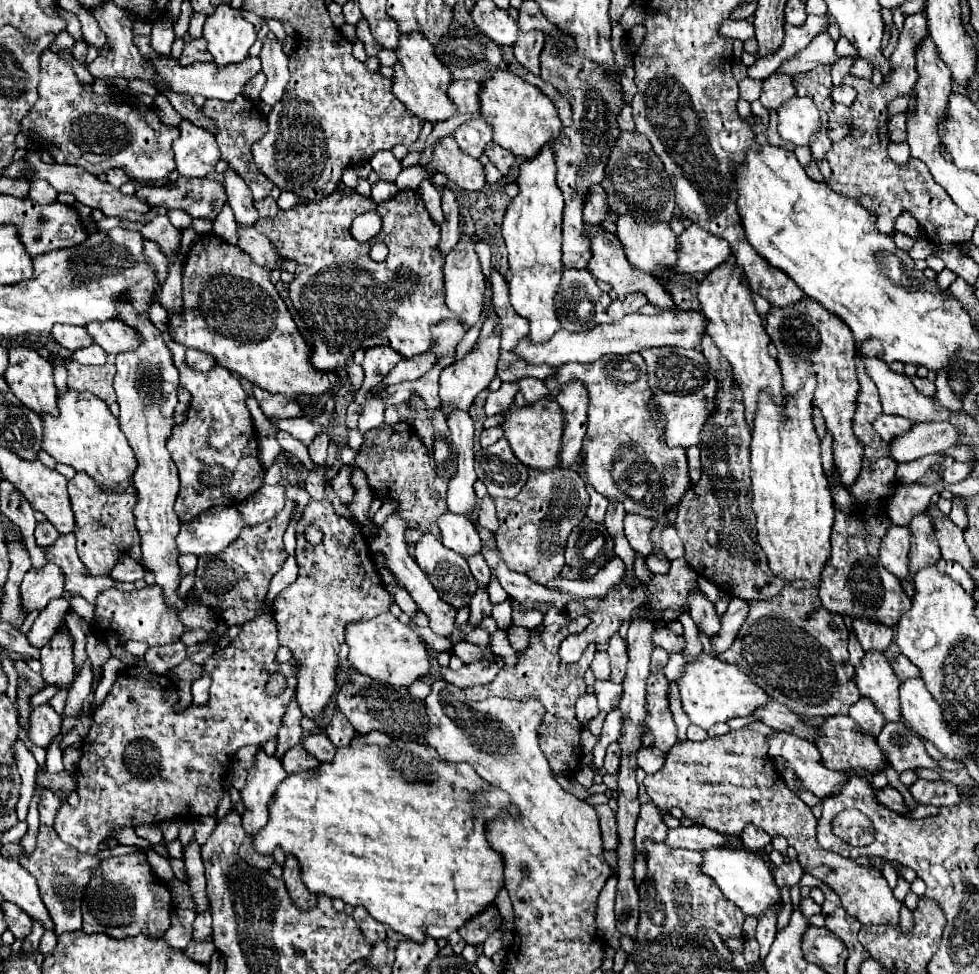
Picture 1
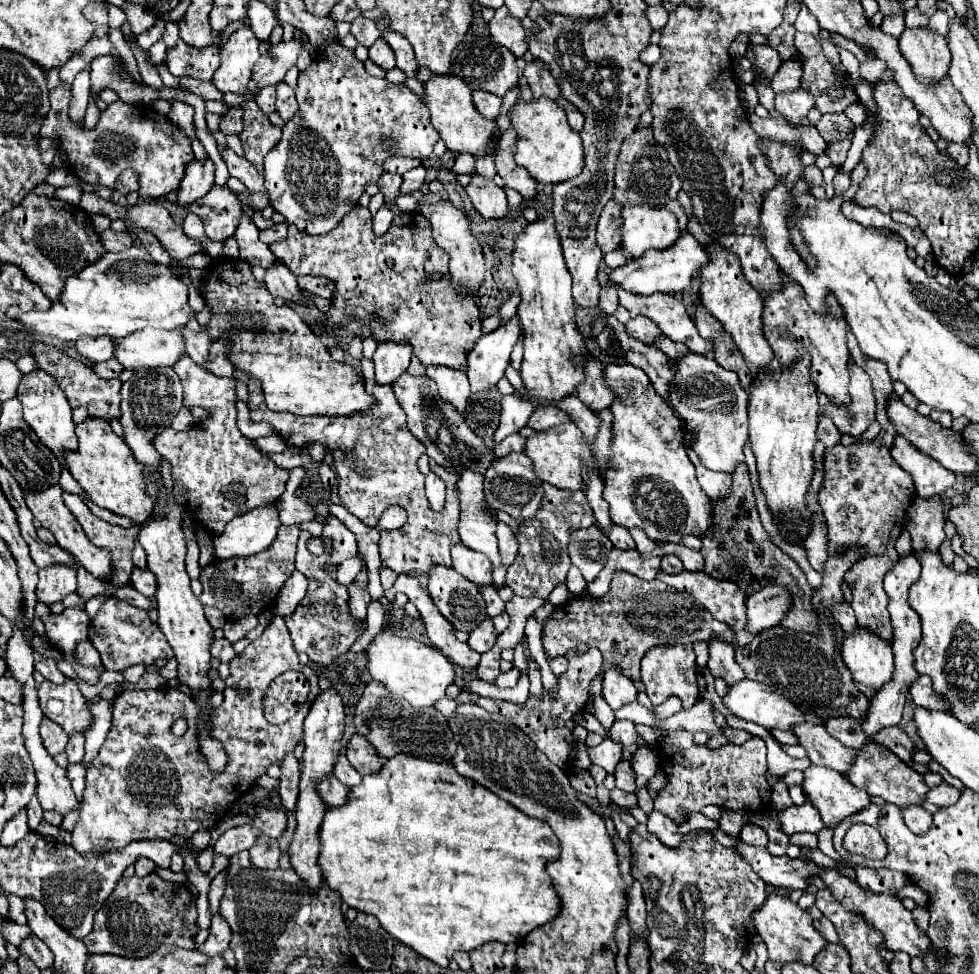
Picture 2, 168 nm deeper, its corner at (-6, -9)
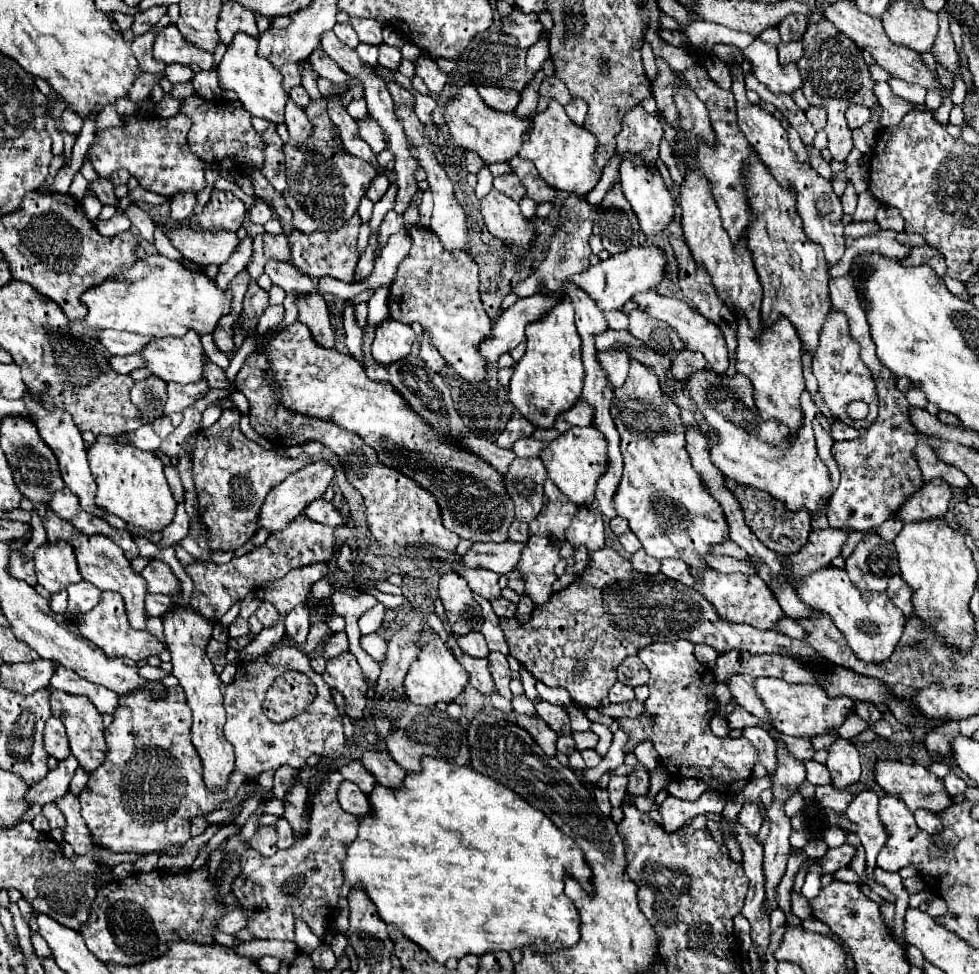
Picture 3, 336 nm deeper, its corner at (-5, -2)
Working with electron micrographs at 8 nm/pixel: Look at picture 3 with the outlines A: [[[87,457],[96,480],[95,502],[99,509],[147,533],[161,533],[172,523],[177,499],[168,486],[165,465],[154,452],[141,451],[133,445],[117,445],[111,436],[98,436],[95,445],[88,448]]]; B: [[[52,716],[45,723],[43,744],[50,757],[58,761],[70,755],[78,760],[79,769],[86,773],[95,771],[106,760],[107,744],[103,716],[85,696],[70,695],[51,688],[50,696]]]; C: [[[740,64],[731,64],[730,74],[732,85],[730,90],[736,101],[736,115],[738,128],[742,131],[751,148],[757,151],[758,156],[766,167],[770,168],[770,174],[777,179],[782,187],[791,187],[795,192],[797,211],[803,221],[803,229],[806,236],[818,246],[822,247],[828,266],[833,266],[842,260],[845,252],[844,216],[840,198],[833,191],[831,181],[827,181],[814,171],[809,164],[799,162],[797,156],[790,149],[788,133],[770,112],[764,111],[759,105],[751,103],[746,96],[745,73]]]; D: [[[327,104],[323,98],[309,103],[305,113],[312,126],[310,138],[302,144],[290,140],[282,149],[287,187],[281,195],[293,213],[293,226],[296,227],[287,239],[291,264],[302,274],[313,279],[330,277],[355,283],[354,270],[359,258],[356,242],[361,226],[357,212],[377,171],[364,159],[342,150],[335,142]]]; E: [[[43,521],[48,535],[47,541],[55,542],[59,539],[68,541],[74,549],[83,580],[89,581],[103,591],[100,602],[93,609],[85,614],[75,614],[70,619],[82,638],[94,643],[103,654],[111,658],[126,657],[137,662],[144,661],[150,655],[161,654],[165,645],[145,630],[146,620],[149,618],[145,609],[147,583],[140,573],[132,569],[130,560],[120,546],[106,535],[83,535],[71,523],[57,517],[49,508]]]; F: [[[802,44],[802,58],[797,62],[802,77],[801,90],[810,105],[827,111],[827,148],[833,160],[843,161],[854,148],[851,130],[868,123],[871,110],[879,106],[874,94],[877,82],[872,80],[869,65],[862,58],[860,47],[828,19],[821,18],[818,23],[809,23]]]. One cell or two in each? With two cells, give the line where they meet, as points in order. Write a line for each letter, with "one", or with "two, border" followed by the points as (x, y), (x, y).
A: one
B: two, border (53, 717), (58, 718), (64, 726), (71, 754)
C: one
D: two, border (356, 214), (338, 230), (316, 230), (314, 232), (296, 230)
E: two, border (103, 591), (114, 590), (117, 592), (121, 596), (127, 622), (133, 628), (144, 630)
F: two, border (870, 110), (866, 106), (859, 104), (850, 106), (845, 111), (844, 117), (851, 129)

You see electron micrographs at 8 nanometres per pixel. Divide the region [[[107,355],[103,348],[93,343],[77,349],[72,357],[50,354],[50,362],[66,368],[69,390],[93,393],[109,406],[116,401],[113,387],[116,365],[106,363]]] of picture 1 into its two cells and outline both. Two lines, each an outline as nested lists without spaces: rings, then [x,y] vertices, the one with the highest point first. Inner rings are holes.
[[[93,343],[90,347],[84,349],[77,349],[73,352],[72,359],[87,366],[103,366],[106,364],[108,353],[103,348]]]
[[[50,354],[50,362],[54,366],[66,368],[67,387],[69,390],[93,393],[100,397],[107,406],[116,401],[113,387],[116,365],[106,363],[103,366],[81,365],[72,357]]]

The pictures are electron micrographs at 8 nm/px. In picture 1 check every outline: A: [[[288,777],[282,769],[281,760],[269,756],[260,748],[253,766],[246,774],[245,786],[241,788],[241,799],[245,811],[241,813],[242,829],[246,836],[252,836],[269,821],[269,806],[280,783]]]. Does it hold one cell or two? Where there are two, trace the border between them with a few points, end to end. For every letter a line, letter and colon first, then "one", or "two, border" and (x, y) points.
A: one

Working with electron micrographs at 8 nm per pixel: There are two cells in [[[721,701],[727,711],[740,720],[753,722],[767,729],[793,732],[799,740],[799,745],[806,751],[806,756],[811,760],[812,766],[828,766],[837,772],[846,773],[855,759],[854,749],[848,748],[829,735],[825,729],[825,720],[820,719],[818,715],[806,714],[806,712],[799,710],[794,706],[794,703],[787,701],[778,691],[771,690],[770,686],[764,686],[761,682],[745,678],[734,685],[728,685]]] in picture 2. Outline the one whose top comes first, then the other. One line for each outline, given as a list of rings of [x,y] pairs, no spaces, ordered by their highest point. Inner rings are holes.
[[[748,678],[736,682],[734,685],[728,685],[721,701],[732,716],[764,726],[767,729],[790,731],[796,725],[824,725],[825,723],[825,720],[820,719],[818,715],[806,714],[806,712],[799,710],[798,707],[794,706],[794,703],[787,701],[778,691],[771,690],[770,686],[764,686],[761,682],[748,680]]]
[[[796,725],[794,729],[790,729],[790,732],[793,732],[797,736],[799,745],[806,751],[806,756],[811,760],[812,766],[828,766],[828,768],[837,770],[840,773],[846,773],[850,769],[851,763],[855,759],[854,749],[848,748],[848,746],[841,744],[839,740],[829,735],[827,729],[825,729],[825,725]]]

